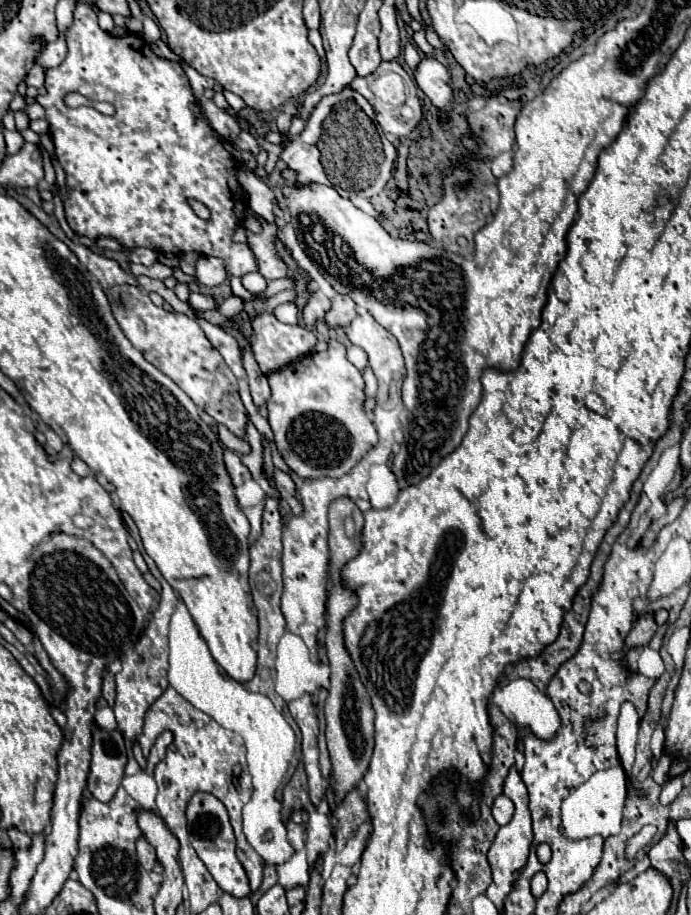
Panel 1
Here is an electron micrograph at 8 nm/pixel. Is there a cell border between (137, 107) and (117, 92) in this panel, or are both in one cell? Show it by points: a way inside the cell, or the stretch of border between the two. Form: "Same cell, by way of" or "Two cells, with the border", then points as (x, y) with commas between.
Same cell, by way of (126, 102)

